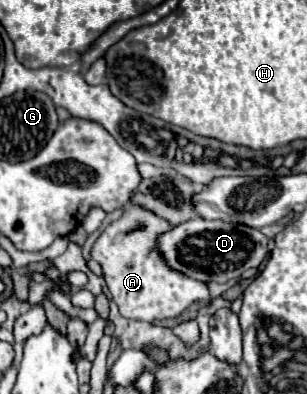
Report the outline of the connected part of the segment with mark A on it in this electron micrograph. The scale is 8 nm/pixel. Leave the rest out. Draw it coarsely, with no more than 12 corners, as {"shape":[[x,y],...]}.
{"shape":[[128,205],[90,255],[126,319],[178,317],[210,297],[168,269],[172,225]]}

